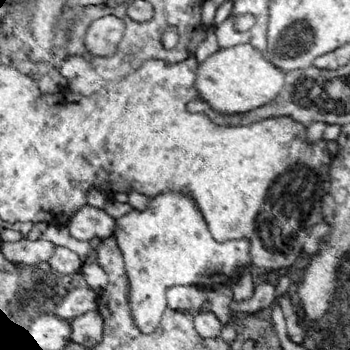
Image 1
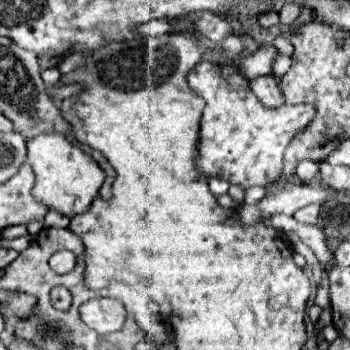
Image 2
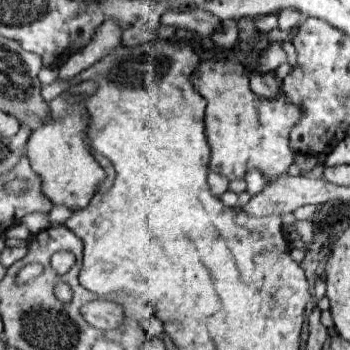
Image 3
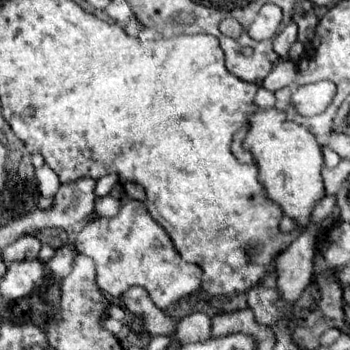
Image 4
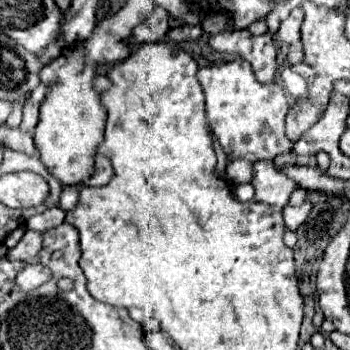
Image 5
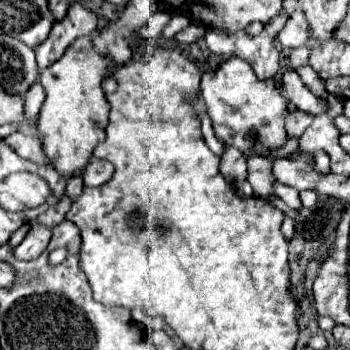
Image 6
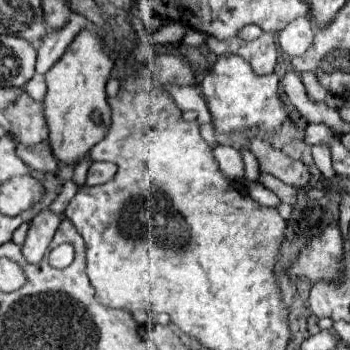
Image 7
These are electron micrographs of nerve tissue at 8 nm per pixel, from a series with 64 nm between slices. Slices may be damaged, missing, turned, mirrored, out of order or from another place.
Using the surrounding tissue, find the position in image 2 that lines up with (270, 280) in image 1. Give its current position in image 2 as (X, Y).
(205, 36)

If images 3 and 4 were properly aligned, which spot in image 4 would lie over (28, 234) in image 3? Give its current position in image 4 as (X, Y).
(284, 60)

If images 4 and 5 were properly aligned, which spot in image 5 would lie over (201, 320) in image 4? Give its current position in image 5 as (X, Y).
(212, 33)

